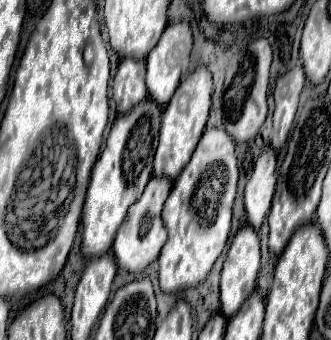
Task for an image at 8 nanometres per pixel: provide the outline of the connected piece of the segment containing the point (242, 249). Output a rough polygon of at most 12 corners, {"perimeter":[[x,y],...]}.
{"perimeter":[[242,226],[224,260],[220,312],[230,320],[254,292],[260,238]]}

